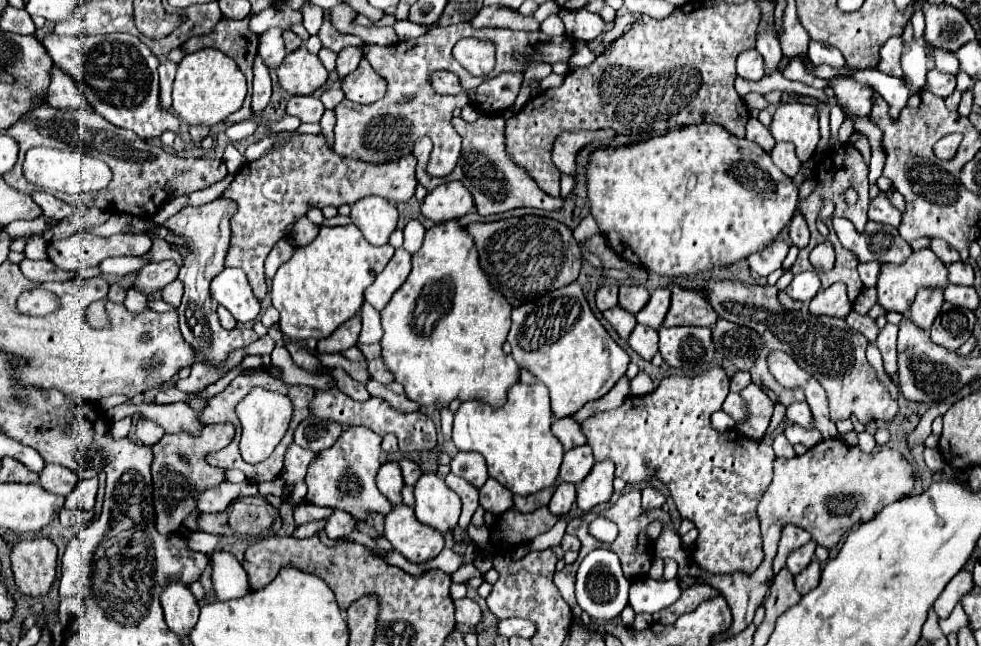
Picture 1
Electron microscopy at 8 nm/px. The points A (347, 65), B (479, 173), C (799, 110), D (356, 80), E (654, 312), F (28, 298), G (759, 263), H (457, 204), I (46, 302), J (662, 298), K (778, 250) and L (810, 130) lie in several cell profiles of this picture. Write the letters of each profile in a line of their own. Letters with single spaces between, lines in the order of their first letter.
A
B
C L
D
E J
F I
G K
H

